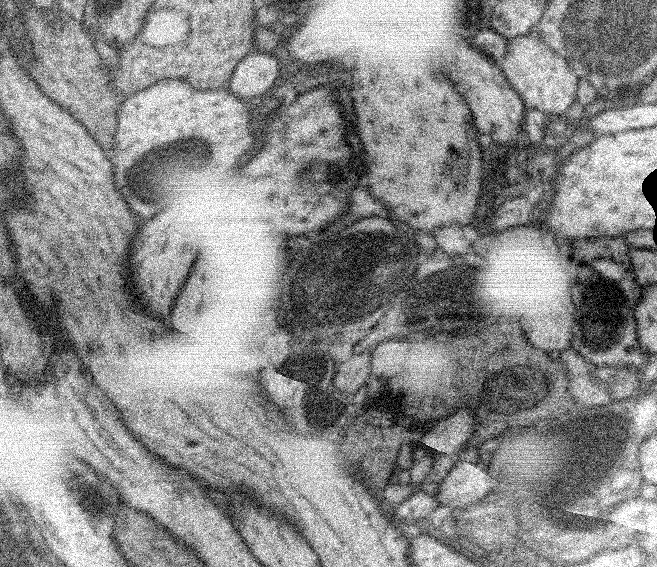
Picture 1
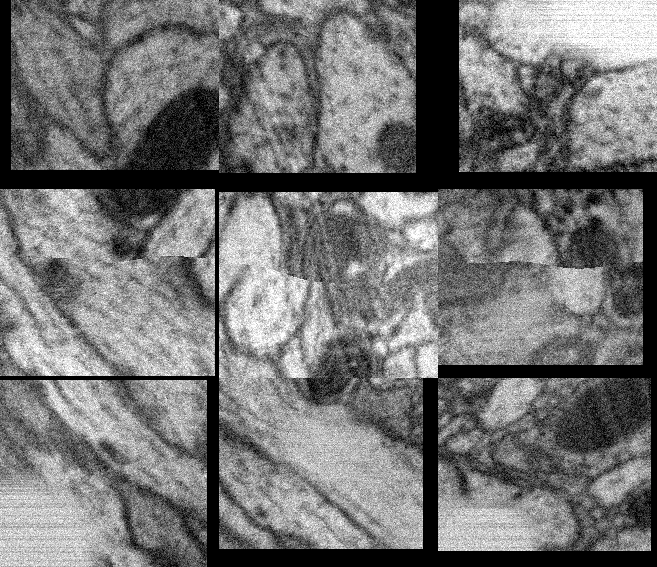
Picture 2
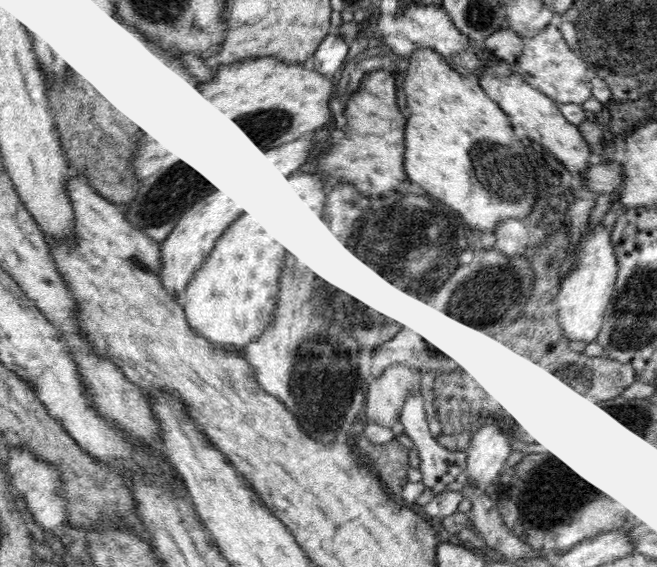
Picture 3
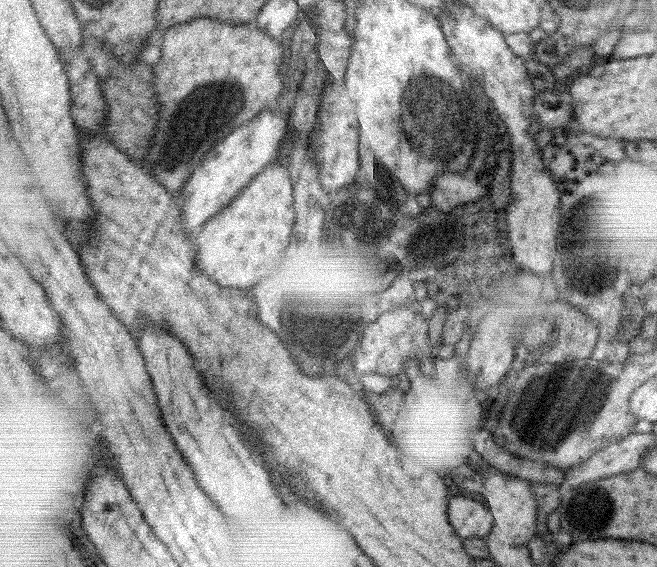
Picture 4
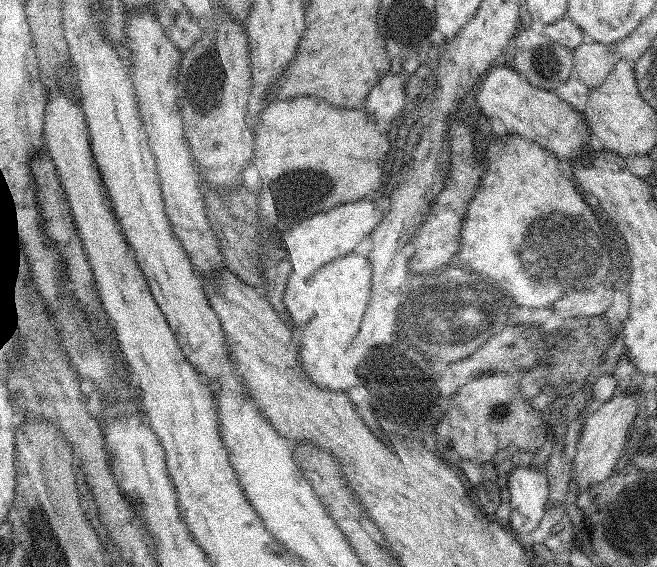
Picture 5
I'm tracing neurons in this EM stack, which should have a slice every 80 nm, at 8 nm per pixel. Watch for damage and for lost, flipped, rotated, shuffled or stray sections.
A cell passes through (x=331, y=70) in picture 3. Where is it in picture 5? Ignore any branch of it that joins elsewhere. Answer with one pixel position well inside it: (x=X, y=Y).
(x=386, y=100)

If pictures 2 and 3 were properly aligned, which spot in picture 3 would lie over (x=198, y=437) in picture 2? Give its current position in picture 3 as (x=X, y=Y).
(x=178, y=446)

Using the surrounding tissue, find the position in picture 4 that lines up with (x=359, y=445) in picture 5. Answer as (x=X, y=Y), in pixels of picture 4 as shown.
(x=259, y=337)

